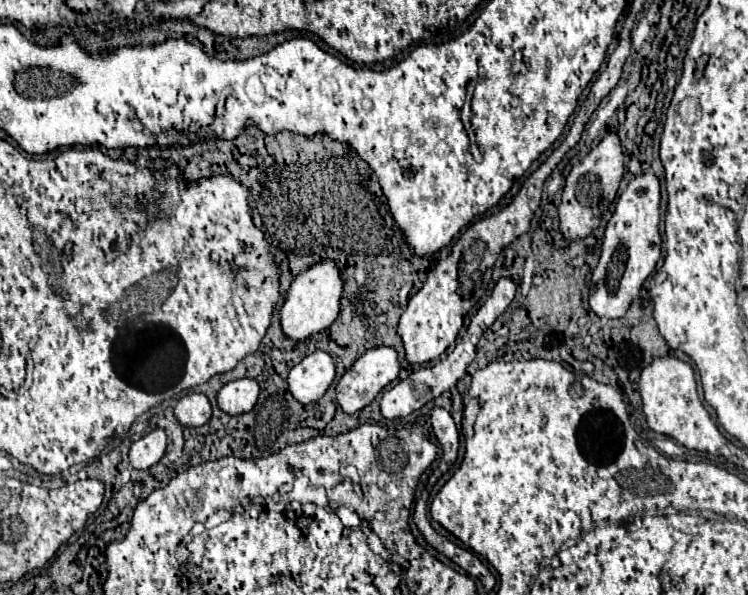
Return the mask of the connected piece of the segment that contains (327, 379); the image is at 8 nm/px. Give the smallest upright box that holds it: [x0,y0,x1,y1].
[288,350,336,404]

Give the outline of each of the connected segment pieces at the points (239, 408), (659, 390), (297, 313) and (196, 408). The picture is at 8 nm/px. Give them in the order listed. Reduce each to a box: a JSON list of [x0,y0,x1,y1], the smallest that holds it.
[[218,378,260,416],[638,356,728,454],[280,258,344,340],[174,392,212,426]]

